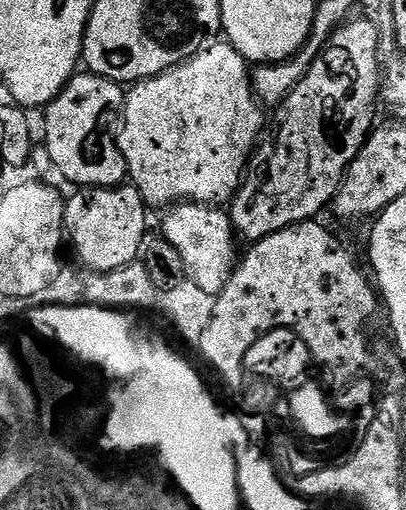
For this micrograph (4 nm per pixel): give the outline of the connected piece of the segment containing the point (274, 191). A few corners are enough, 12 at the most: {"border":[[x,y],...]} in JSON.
{"border":[[346,20],[276,106],[227,209],[320,218],[373,132],[381,37]]}

